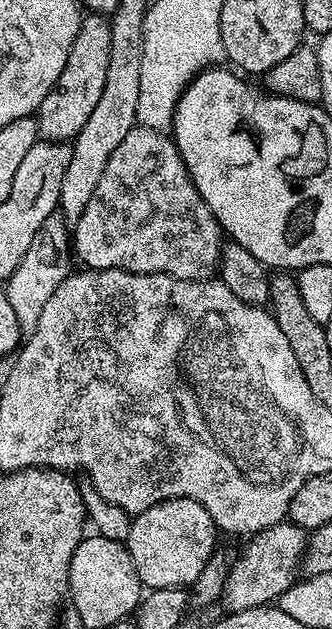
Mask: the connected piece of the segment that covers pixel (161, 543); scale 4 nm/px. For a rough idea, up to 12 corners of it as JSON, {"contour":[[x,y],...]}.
{"contour":[[181,497],[137,514],[124,544],[147,590],[189,587],[220,533]]}

